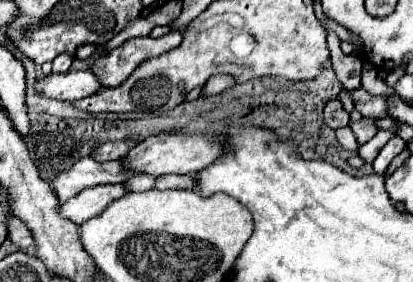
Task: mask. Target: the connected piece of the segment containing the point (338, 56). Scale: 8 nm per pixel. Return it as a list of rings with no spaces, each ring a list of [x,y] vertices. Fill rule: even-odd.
[[[324,26],[324,30],[326,30],[326,36],[328,36],[330,62],[332,62],[332,68],[334,68],[336,76],[338,76],[338,80],[340,80],[342,86],[348,88],[348,90],[360,88],[362,60],[360,60],[358,56],[354,56],[354,54],[344,56],[342,50],[340,50],[340,40],[338,40],[338,36],[336,36],[332,30],[328,30],[326,26]]]

